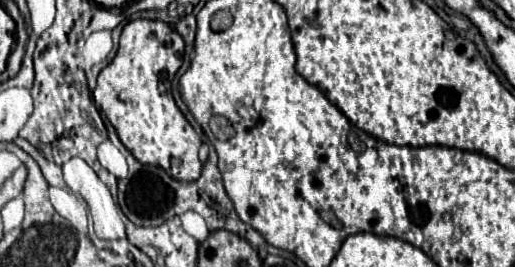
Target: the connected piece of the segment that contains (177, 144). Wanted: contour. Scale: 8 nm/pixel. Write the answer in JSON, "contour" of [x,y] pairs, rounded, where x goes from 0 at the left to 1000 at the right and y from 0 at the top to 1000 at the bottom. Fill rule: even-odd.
{"contour":[[[293,71],[250,79],[235,116],[227,206],[188,288],[181,371],[266,603],[317,625],[348,678],[379,678],[390,655],[383,588],[390,521],[332,356],[332,303],[351,251],[351,221],[355,139],[324,86]]]}

